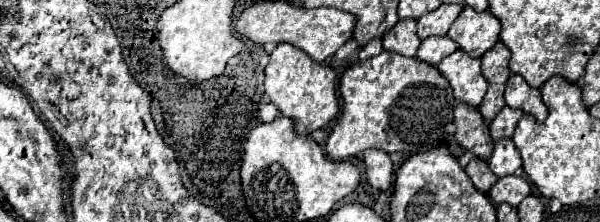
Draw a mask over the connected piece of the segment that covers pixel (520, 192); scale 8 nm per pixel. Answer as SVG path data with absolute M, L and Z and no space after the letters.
M503 176L495 182L495 186L489 190L491 202L501 204L507 202L511 206L519 206L519 202L531 194L531 184L525 176Z

